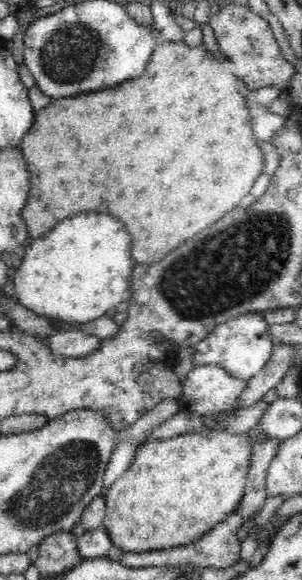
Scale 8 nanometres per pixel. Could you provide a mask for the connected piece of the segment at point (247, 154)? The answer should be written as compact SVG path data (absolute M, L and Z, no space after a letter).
M183 39L179 41L164 41L153 51L144 73L137 78L125 80L112 87L97 89L75 95L65 100L51 99L48 106L36 113L32 127L22 138L20 149L23 151L27 168L31 172L31 196L21 214L31 238L42 237L45 232L53 230L55 224L77 212L109 212L125 222L131 234L131 259L133 262L150 265L160 261L166 254L176 249L189 236L193 238L201 230L209 228L217 220L221 220L227 212L237 208L243 199L250 194L257 178L264 172L265 158L261 147L257 146L257 138L253 134L251 124L251 109L245 102L245 96L239 92L239 82L243 75L235 74L237 65L229 61L225 55L214 56L204 45L188 46Z

